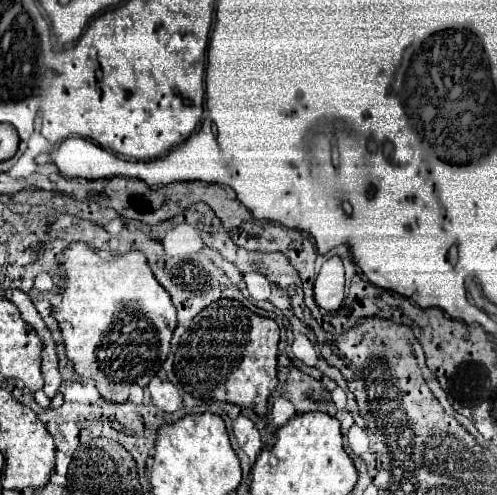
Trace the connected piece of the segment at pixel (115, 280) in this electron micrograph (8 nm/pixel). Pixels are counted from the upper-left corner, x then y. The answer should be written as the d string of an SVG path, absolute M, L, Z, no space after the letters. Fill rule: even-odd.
M71 243L63 251L61 265L65 271L65 283L61 287L61 303L53 307L53 315L61 329L65 355L73 363L73 369L79 377L95 381L95 387L103 399L123 403L129 397L131 385L137 383L145 387L167 359L169 341L177 325L177 311L171 303L171 297L153 277L141 251L129 251L125 255L103 259L85 243Z

